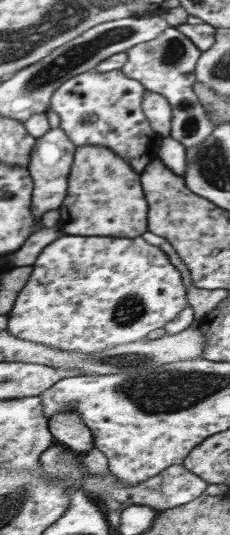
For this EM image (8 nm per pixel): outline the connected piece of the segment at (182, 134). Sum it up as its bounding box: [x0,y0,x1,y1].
[120,27,214,149]

